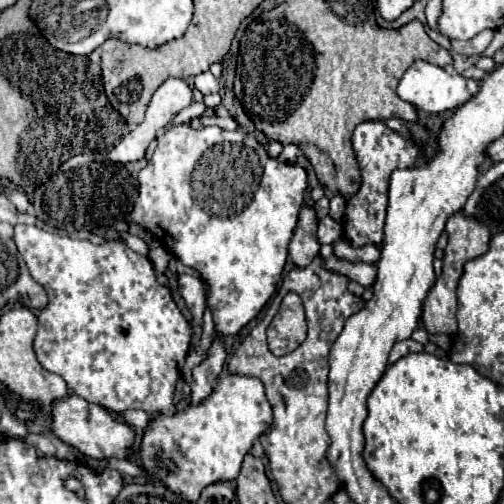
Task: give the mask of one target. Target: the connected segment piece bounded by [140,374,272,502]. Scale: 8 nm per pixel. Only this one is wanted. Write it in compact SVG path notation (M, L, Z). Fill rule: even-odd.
M228 374L218 380L210 398L200 406L188 406L172 418L154 414L142 438L142 470L146 470L152 480L158 476L172 492L182 492L188 500L196 502L204 486L238 478L244 456L270 422L272 406L266 400L264 384L252 376ZM172 462L176 470L172 470Z

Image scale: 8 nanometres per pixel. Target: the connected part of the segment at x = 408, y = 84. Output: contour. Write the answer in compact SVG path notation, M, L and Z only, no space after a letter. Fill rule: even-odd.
M414 62L406 74L402 76L400 84L398 84L398 96L406 102L410 102L414 108L428 112L428 114L440 114L446 110L454 110L458 106L462 106L464 102L468 102L474 94L478 92L478 82L464 78L460 74L452 76L448 74L444 68L434 66L430 62Z

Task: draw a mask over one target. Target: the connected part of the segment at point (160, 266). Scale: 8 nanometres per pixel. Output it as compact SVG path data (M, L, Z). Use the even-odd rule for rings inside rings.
M158 246L158 248L150 250L148 258L152 260L154 270L156 270L158 274L162 274L162 272L168 268L168 262L170 262L170 258L172 258L172 252L170 252L168 248L164 248L164 246Z

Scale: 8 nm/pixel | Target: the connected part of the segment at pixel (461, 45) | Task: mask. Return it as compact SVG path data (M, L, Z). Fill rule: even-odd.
M484 30L484 32L480 32L476 38L466 40L466 42L452 40L452 48L454 48L454 52L464 54L464 56L472 56L472 54L480 56L480 54L488 48L488 44L490 44L490 40L492 40L492 34L494 34L492 30Z

